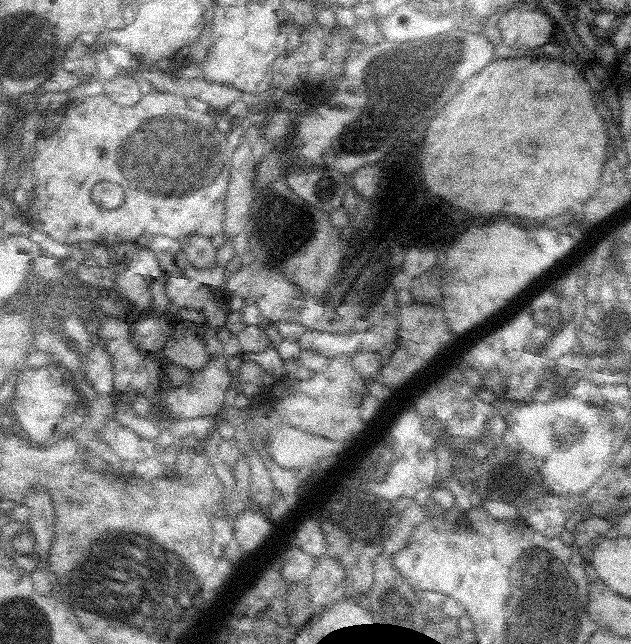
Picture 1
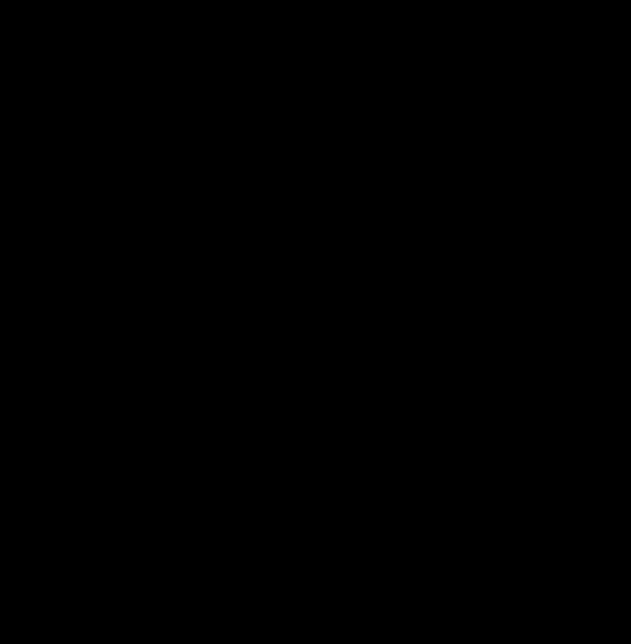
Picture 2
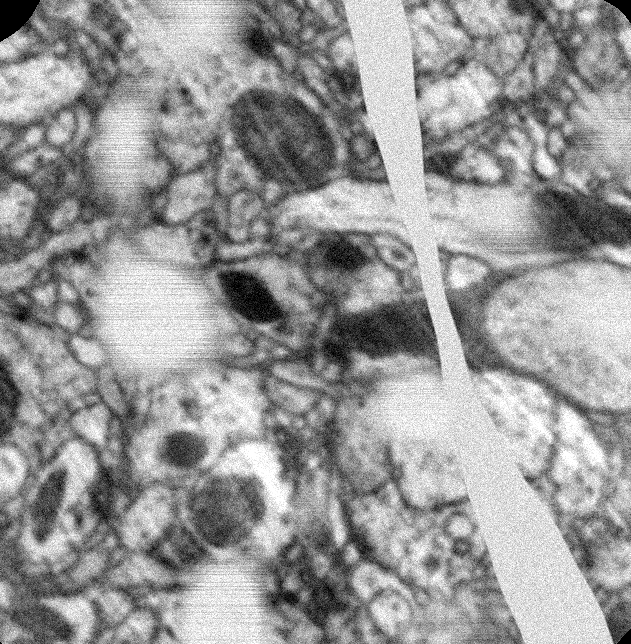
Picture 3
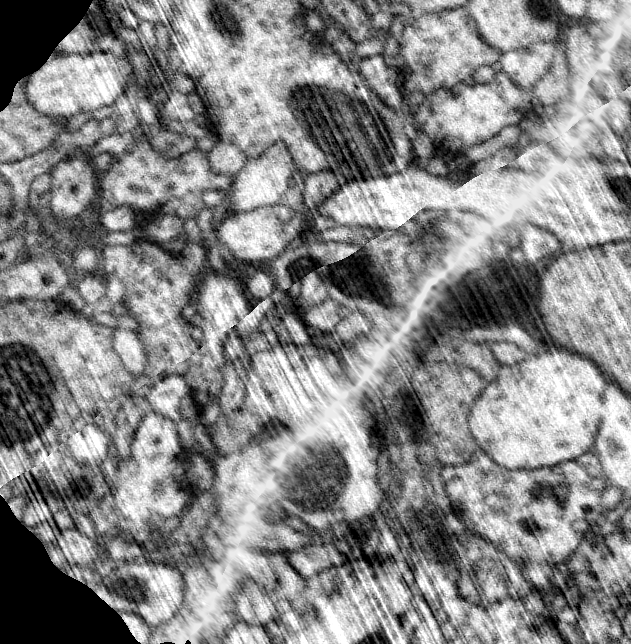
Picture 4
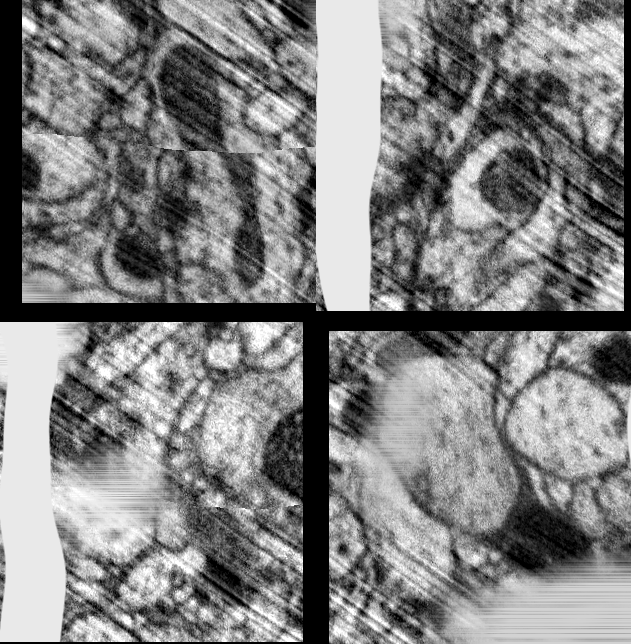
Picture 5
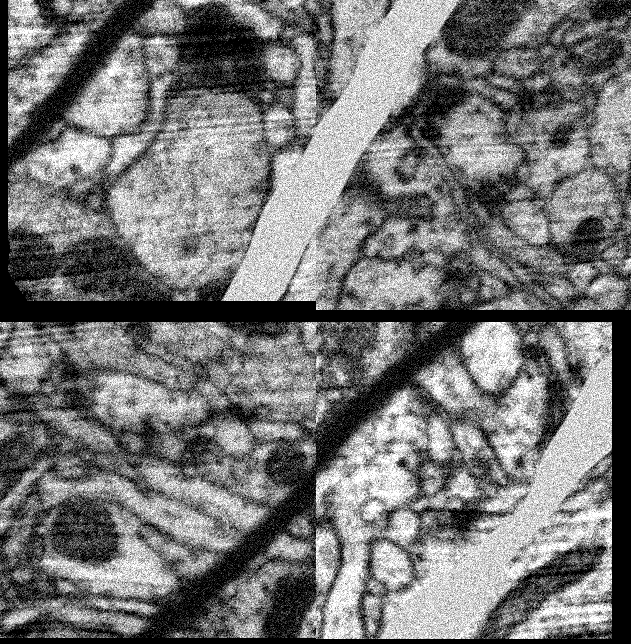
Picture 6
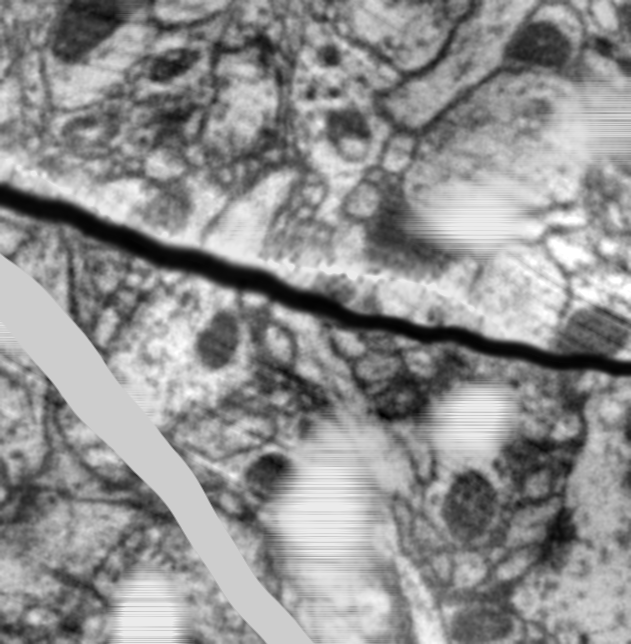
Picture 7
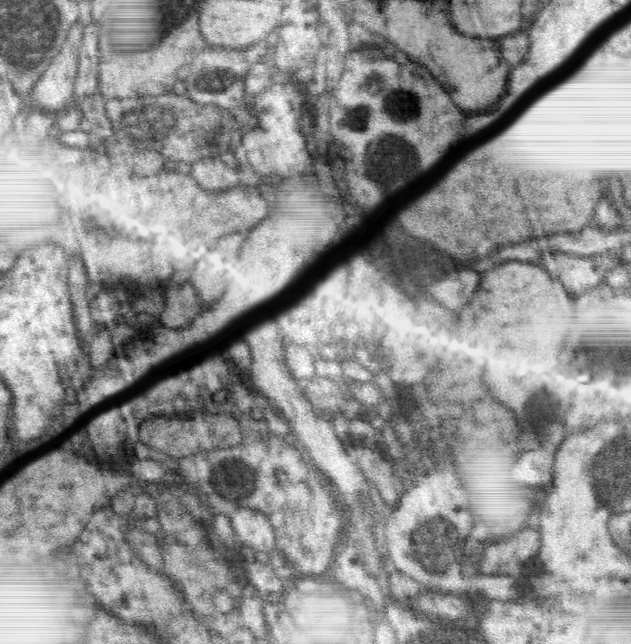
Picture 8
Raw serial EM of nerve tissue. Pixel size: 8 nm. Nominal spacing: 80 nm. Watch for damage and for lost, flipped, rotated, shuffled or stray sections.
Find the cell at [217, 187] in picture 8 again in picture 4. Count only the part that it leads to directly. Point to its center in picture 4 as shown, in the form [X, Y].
[380, 78]

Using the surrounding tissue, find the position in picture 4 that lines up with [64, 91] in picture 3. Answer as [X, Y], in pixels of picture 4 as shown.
[126, 84]

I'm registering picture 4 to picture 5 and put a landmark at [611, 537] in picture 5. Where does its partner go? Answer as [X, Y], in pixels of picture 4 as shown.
[440, 347]

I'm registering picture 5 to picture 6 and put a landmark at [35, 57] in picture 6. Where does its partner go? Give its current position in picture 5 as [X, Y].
[424, 29]

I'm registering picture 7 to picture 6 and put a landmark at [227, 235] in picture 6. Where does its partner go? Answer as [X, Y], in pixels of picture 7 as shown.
[498, 101]

